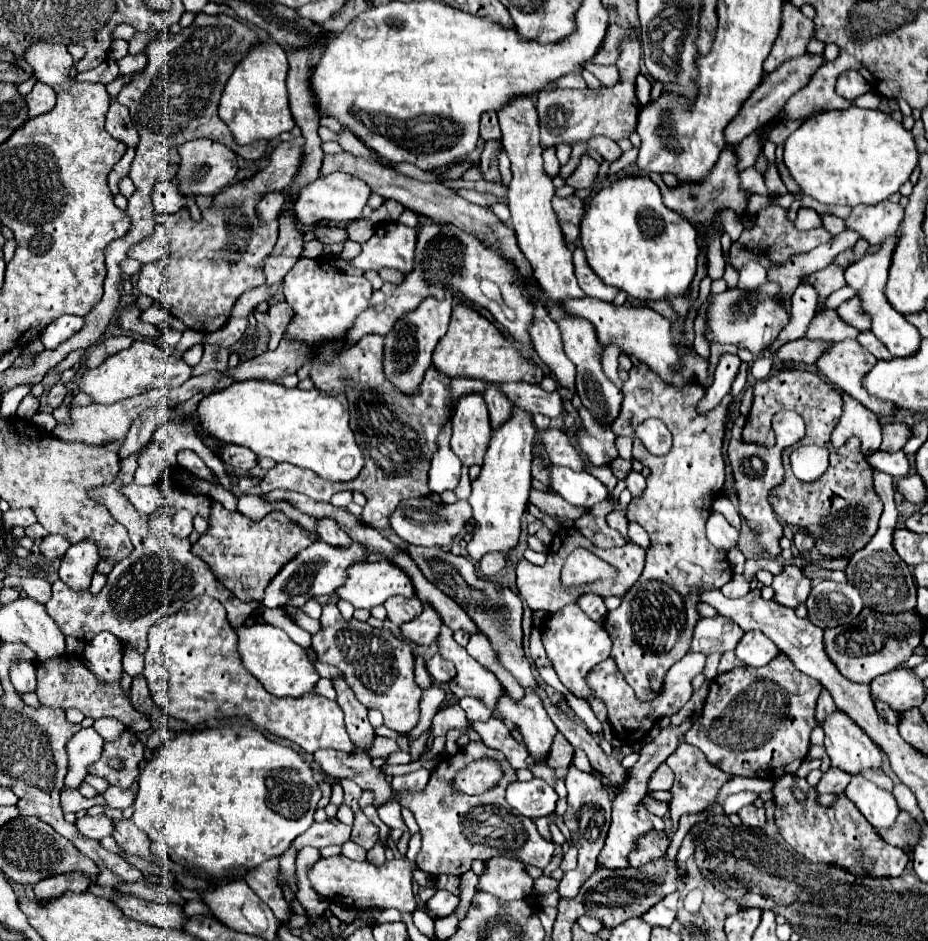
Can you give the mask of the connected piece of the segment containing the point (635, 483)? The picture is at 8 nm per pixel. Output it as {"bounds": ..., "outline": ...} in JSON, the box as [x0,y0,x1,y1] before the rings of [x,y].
{"bounds":[626,470,646,498],"outline":[[[634,470],[626,476],[626,482],[628,482],[628,490],[630,490],[632,498],[638,498],[638,496],[642,494],[642,490],[646,488],[644,476],[642,476],[642,474],[638,474],[638,472],[634,472]]]}

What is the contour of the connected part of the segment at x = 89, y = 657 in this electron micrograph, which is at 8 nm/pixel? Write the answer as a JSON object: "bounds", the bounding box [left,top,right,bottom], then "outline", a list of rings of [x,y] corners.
{"bounds":[82,632,122,682],"outline":[[[100,632],[86,644],[82,664],[96,676],[98,682],[118,682],[122,678],[122,644],[114,638],[114,634]]]}

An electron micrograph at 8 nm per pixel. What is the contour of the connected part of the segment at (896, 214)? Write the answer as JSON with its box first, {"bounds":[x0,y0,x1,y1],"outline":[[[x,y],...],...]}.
{"bounds":[844,200,904,246],"outline":[[[890,200],[880,202],[878,206],[856,206],[850,216],[844,218],[846,230],[856,230],[860,238],[864,238],[870,246],[878,244],[886,236],[894,236],[904,218],[904,210],[900,204],[892,204]]]}

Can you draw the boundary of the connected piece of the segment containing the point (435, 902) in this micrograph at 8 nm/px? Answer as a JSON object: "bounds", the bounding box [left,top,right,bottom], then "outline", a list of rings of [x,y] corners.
{"bounds":[428,890,460,916],"outline":[[[438,890],[434,894],[434,898],[428,900],[428,908],[434,912],[434,914],[440,914],[440,916],[450,916],[454,914],[454,910],[458,908],[460,904],[460,898],[446,892],[446,890]]]}

